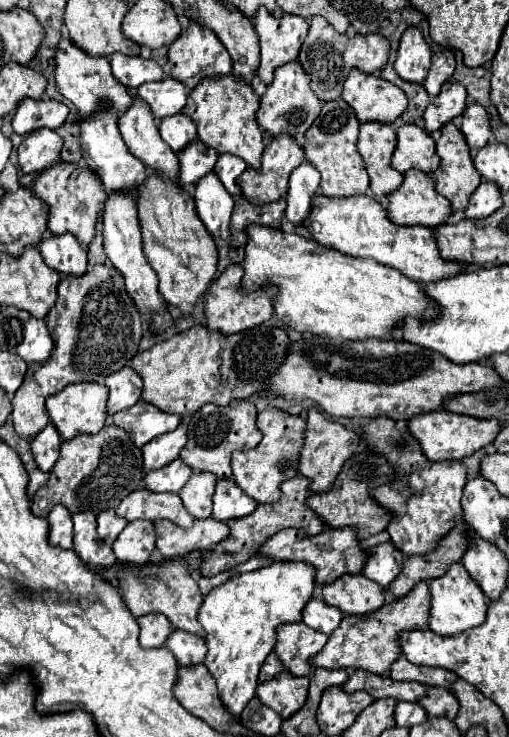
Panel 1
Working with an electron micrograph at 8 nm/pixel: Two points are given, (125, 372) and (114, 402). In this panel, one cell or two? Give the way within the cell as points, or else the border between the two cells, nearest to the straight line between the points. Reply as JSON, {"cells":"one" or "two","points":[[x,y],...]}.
{"cells":"one","points":[[119,397]]}

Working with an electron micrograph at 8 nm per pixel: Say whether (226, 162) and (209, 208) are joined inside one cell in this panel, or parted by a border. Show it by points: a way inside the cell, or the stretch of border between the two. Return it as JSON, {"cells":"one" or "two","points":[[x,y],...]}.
{"cells":"two","points":[[214,170],[217,173],[217,176],[220,178],[220,181],[222,181],[222,183],[224,184],[224,187],[235,197]]}

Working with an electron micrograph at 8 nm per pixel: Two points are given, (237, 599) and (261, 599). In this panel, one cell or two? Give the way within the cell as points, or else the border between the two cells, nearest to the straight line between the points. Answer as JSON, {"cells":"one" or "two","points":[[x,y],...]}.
{"cells":"one","points":[[247,603]]}

